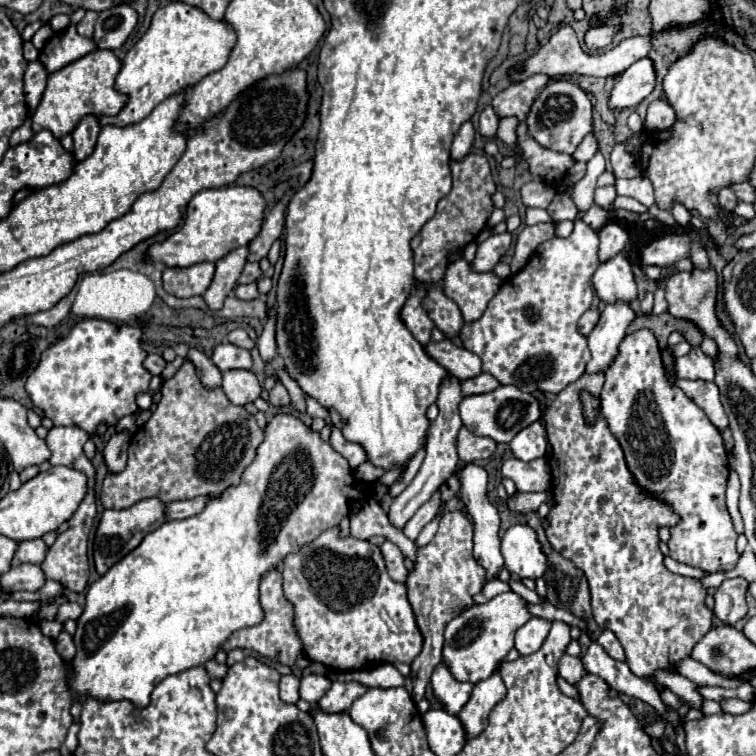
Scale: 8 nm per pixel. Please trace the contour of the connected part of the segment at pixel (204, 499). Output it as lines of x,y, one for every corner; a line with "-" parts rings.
198,496
192,500
180,500
180,502
170,502
168,504
168,520
182,520
182,518
190,518
196,516
204,510
204,506
210,502
212,496

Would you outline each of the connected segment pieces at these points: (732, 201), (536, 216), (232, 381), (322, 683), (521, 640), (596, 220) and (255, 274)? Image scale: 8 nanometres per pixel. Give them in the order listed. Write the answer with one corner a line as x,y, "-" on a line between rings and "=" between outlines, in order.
722,188
720,190
720,204
722,204
724,210
732,212
736,208
736,204
738,204
738,198
736,198
736,194
730,188
=
528,208
526,210
526,224
528,226
532,226
532,224
538,224
538,222
548,222
548,220
552,220
550,216
548,216
548,212
546,210
536,210
536,208
=
228,370
222,380
222,390
232,404
244,406
260,396
262,386
258,384
256,374
250,370
=
306,674
300,680
300,698
310,704
316,704
324,696
324,692
328,692
330,686
332,686
332,682
328,676
=
530,618
524,626
520,626
516,630
516,638
514,638
514,648
520,652
520,656
528,656
532,652
536,652
542,642
548,636
548,628
552,626
552,622
544,620
544,618
=
592,204
584,214
582,214
582,220
590,226
590,228
594,228
594,230
600,230
606,222
608,222
608,212
602,208
602,206
596,206
596,204
=
248,262
248,264
244,266
244,270
242,270
240,278
238,278
238,284
252,284
252,282
256,282
260,276
262,276
260,266
258,266
256,262
252,262
252,264

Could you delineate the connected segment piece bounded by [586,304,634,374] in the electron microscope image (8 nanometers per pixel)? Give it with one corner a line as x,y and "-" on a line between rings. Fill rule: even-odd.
608,304
602,310
596,328
588,336
588,348
592,352
592,358
586,366
588,374
608,370
608,366
618,356
618,346
626,336
626,328
632,320
634,312
630,304

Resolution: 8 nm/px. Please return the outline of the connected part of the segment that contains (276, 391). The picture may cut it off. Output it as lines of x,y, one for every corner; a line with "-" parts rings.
276,382
276,386
270,390
268,402
270,402
272,406
288,406
288,404
290,404
290,396
288,396
286,388
284,388
280,382

